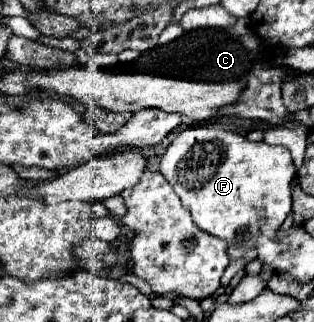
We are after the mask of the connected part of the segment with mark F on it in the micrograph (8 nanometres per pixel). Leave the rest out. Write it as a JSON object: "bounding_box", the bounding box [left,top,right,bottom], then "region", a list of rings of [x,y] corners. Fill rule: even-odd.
{"bounding_box":[159,128,295,260],"region":[[[189,128],[189,130],[185,130],[185,132],[181,132],[181,134],[175,136],[173,144],[167,148],[167,152],[165,152],[163,158],[161,158],[159,172],[161,172],[161,174],[167,178],[167,182],[173,186],[175,194],[181,196],[181,202],[191,210],[193,222],[195,222],[203,232],[207,232],[207,234],[211,234],[211,236],[217,236],[217,238],[221,238],[221,240],[227,242],[227,254],[229,254],[231,260],[245,258],[247,252],[249,252],[249,248],[255,246],[259,234],[267,234],[269,238],[275,238],[275,236],[277,236],[277,230],[281,228],[281,224],[283,224],[285,218],[291,214],[291,180],[293,180],[293,176],[295,176],[295,166],[293,166],[293,160],[291,160],[289,150],[287,150],[285,146],[269,146],[269,144],[265,144],[265,142],[249,142],[245,136],[231,134],[231,132],[221,132],[221,134],[213,136],[213,140],[207,140],[207,142],[197,142],[197,140],[193,140],[193,144],[191,144],[191,128]]]}

